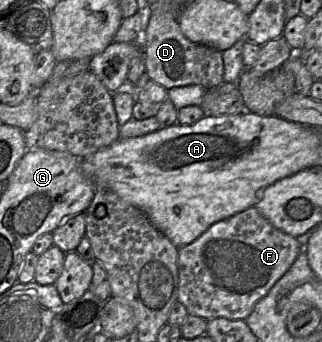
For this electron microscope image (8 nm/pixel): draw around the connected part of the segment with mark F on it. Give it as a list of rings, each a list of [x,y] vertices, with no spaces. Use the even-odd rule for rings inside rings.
[[[250,207],[227,219],[214,223],[193,242],[178,248],[178,301],[185,306],[189,315],[201,317],[206,321],[214,318],[245,320],[253,311],[256,303],[262,299],[274,284],[289,270],[302,251],[304,251],[304,247],[297,238],[277,229],[269,220],[260,214],[256,207]]]

